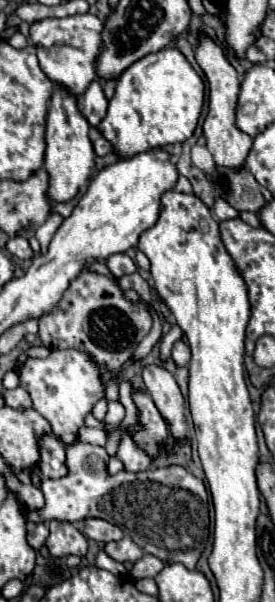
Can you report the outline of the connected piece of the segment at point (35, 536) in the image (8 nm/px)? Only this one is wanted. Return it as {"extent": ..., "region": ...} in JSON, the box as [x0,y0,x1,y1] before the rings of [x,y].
{"extent":[28,522,48,550],"region":[[[36,522],[32,526],[32,530],[28,532],[28,544],[34,548],[34,550],[40,550],[48,538],[48,526],[44,522]]]}

